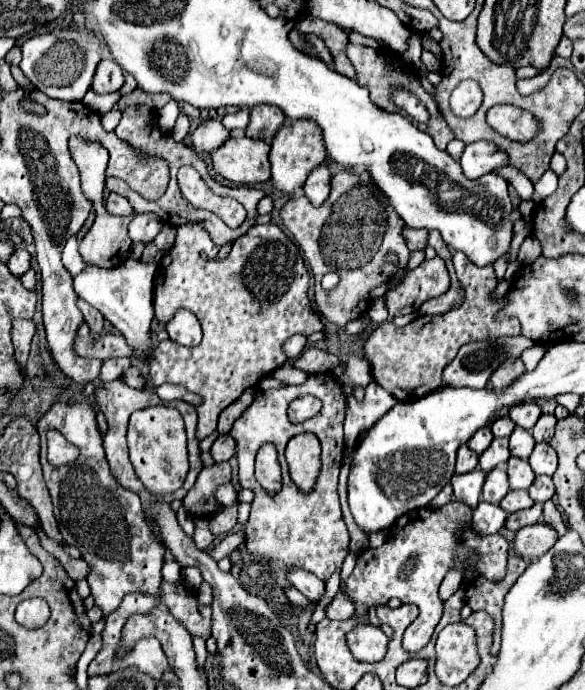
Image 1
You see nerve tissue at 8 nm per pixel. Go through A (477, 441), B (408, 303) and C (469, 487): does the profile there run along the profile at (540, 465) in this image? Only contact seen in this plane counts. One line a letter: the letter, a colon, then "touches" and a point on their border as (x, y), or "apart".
A: apart
B: apart
C: apart

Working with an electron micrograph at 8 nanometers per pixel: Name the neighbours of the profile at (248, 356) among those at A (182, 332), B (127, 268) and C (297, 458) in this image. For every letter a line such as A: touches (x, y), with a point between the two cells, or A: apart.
A: touches (199, 325)
B: touches (153, 289)
C: apart

